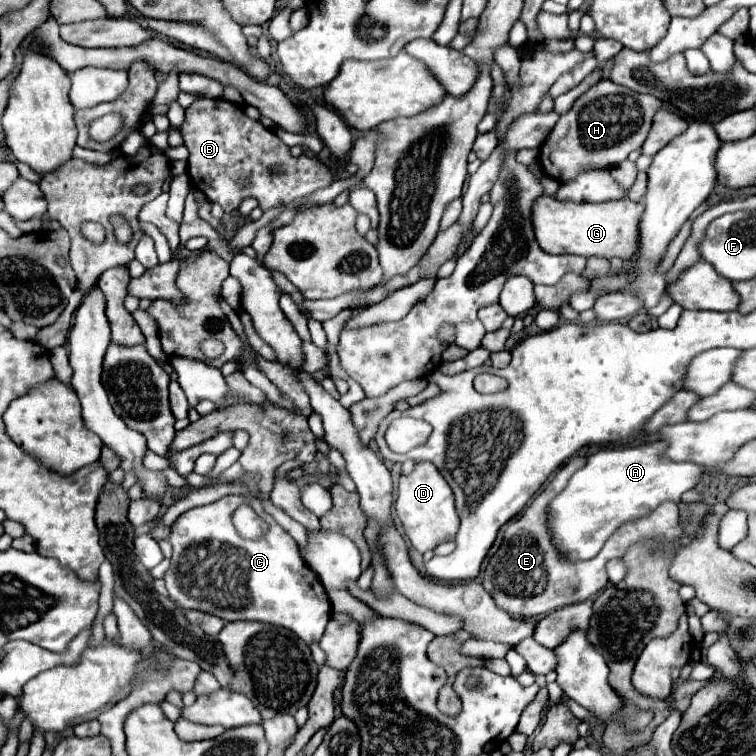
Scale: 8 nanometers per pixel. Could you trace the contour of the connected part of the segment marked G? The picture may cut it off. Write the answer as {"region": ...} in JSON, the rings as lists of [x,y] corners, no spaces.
{"region":[[[543,195],[533,205],[533,231],[543,251],[547,253],[571,253],[581,257],[619,257],[629,261],[637,253],[637,221],[641,219],[643,203],[635,203],[627,197],[605,203],[571,203],[557,201]]]}

